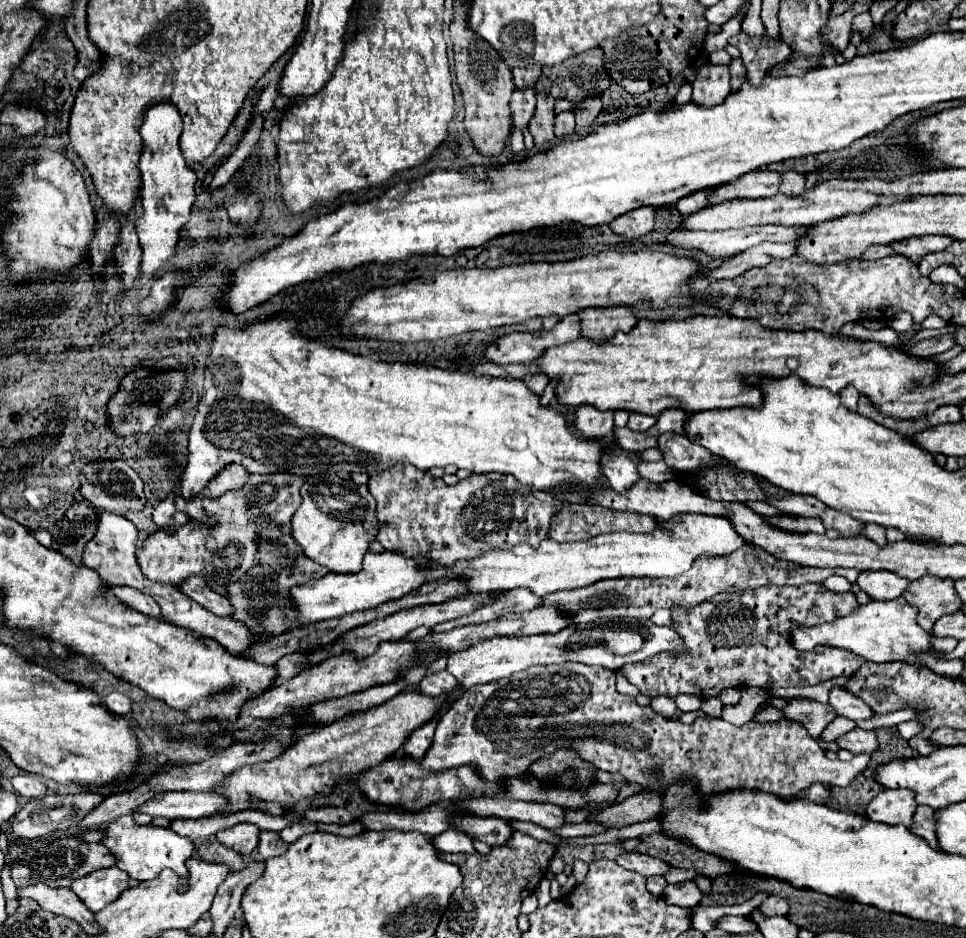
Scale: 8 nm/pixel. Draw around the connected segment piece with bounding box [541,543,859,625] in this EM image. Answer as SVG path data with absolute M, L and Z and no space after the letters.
M743 545L741 549L729 553L729 555L701 555L701 559L695 559L693 567L685 573L679 575L677 579L603 579L597 581L595 585L589 587L581 587L577 591L555 591L553 595L545 595L541 597L541 605L543 607L557 607L561 613L571 617L573 625L587 625L593 623L597 619L625 619L625 617L635 617L635 619L651 619L653 613L657 609L671 609L675 605L681 607L693 607L697 603L703 603L705 599L711 599L717 593L723 591L745 591L745 589L757 589L763 585L805 585L805 583L823 583L829 575L841 575L845 577L849 583L857 581L859 571L857 569L817 569L817 567L805 567L805 565L797 565L797 563L789 563L789 561L781 561L773 555L769 555L765 549L761 547L753 547L753 545Z

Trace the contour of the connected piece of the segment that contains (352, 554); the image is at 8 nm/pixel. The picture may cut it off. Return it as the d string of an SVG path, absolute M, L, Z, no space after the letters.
M333 471L305 477L301 485L301 507L291 519L291 535L307 557L333 573L357 573L377 529L375 499L367 485L355 485L351 479L341 479Z

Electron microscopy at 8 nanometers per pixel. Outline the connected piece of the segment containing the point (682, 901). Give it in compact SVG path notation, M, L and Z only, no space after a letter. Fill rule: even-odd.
M683 881L675 885L667 885L663 891L663 899L669 905L679 905L679 907L697 907L703 899L703 893L693 881Z

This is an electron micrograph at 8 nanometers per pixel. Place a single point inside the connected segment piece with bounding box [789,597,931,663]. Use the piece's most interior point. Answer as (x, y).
(880, 631)

